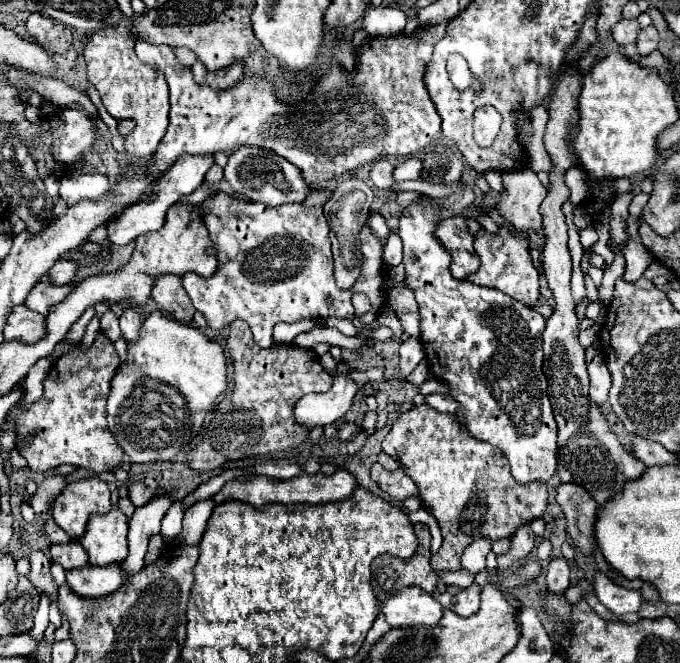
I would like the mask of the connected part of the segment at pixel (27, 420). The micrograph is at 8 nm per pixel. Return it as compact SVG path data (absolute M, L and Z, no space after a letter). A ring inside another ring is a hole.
M99 332L91 348L77 344L69 354L55 362L57 376L51 374L45 380L45 392L41 400L37 400L27 410L19 410L19 406L13 408L7 420L15 422L17 426L17 448L29 462L31 470L45 472L61 464L73 464L101 474L121 466L123 450L109 432L105 418L109 382L115 376L119 364L121 360L115 346ZM31 430L35 430L35 436L29 440L29 446L21 448L21 442L29 436Z

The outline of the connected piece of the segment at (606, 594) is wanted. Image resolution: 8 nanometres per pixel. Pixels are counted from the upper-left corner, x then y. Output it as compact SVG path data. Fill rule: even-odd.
M595 574L595 578L591 580L591 586L593 586L593 594L597 596L597 600L605 608L609 608L615 616L621 616L627 612L637 612L643 604L639 590L621 588L621 586L613 584L605 574Z

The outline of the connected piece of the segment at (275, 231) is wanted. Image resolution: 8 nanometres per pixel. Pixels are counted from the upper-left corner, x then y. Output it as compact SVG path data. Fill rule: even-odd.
M217 192L217 196L213 196L213 198L209 198L207 202L203 202L201 208L205 208L205 216L203 216L203 218L205 218L205 226L207 226L207 230L209 230L209 236L211 236L211 240L213 240L213 244L215 244L215 250L217 250L219 268L217 268L217 272L215 272L211 278L201 278L201 276L197 276L197 274L185 274L185 276L183 276L183 288L185 288L187 296L191 298L193 306L205 316L207 326L209 326L211 330L221 332L221 330L223 330L225 326L229 326L235 318L241 318L241 320L245 320L245 322L251 326L251 332L253 332L257 344L259 344L261 348L269 348L269 344L273 342L273 326L275 326L277 322L289 322L289 324L293 324L293 322L299 322L301 318L305 318L305 320L325 320L325 318L329 318L329 316L347 318L347 320L355 320L355 318L357 318L357 320L363 322L363 324L371 324L371 322L377 320L377 314L379 314L381 306L385 304L385 294L383 294L383 282L385 282L385 278L383 278L383 270L381 270L381 264L383 264L383 248L381 248L381 242L379 242L379 240L373 236L373 232L369 230L369 226L363 226L363 230L361 230L361 254L363 254L363 266L361 266L363 270L361 270L361 276L357 278L357 282L351 286L349 292L341 292L341 290L337 288L337 284L335 284L335 278L333 278L333 254L331 254L331 240L329 240L329 224L327 224L325 216L323 216L323 208L321 208L321 206L305 208L305 206L301 206L301 204L285 204L285 206L281 206L281 208L269 208L269 206L265 206L265 204L243 202L243 200L237 200L237 198L233 198L233 196L225 194L225 192ZM355 292L367 294L367 298L369 298L369 302L371 302L371 310L369 310L367 314L363 314L363 316L357 316L357 314L355 314L355 308L353 308L353 304L351 304L351 296L353 296Z

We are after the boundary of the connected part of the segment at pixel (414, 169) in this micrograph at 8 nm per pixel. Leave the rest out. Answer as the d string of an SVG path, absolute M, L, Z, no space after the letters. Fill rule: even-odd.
M409 158L403 164L393 168L393 180L419 180L421 176L421 162L417 158Z

